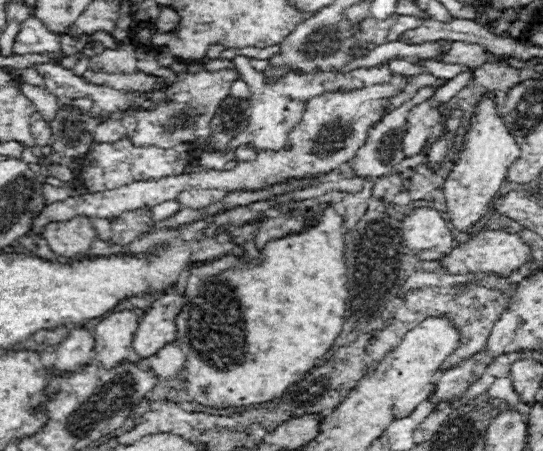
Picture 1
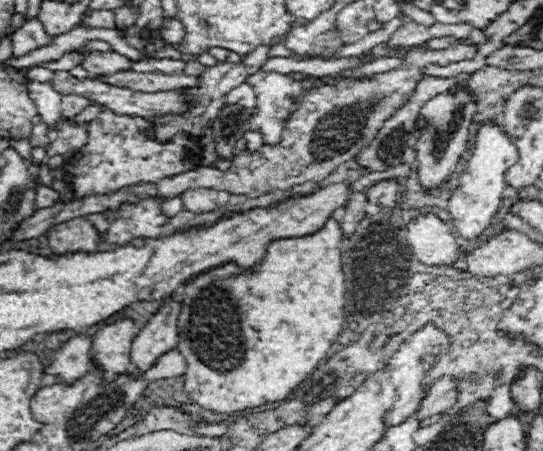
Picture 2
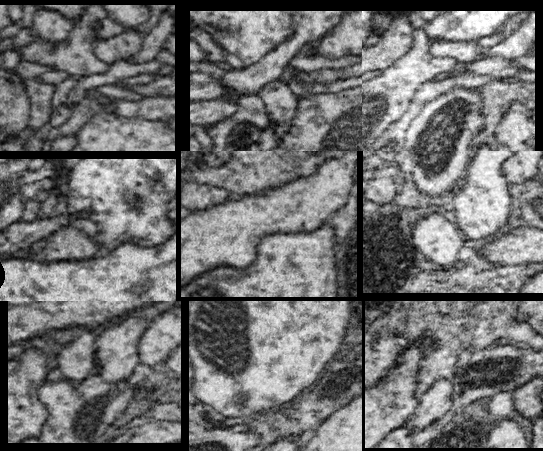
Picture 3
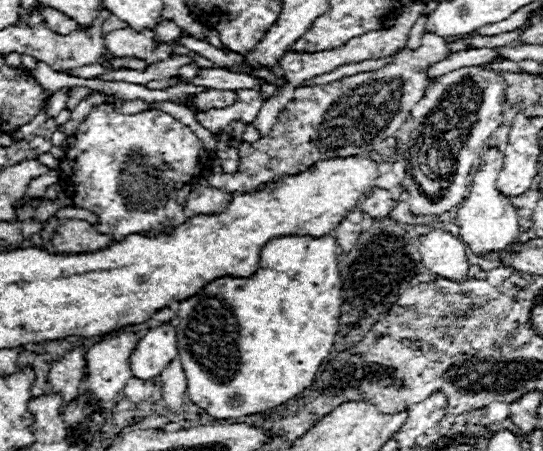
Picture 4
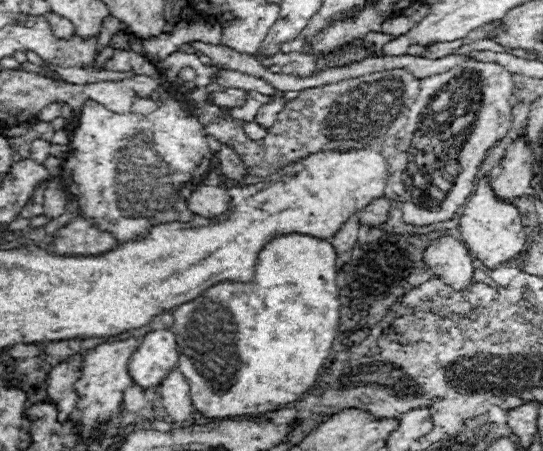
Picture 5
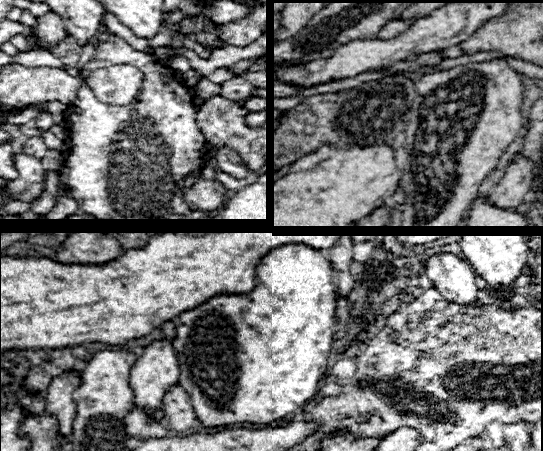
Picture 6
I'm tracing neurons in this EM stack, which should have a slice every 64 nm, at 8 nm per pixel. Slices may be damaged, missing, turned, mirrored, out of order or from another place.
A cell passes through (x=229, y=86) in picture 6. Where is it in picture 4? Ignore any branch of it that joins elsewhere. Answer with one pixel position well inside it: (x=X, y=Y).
(x=214, y=98)

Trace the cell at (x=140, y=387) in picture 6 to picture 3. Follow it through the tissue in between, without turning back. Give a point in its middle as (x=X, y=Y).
(x=167, y=334)

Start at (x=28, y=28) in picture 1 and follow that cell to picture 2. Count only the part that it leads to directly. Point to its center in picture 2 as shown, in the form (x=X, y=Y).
(x=32, y=36)

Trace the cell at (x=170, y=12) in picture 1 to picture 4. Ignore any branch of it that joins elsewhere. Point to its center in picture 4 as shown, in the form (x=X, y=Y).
(x=221, y=58)

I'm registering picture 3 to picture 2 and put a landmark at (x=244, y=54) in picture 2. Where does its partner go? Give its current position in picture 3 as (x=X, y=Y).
(x=253, y=64)

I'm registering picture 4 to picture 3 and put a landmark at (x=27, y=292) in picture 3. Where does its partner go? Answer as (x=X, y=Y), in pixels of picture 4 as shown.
(x=33, y=283)

